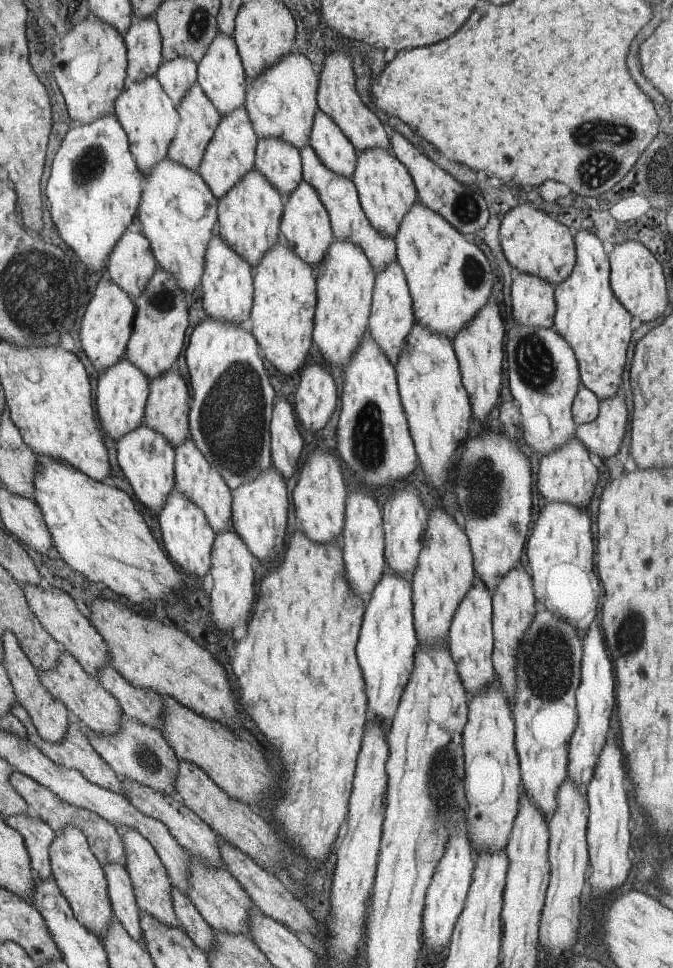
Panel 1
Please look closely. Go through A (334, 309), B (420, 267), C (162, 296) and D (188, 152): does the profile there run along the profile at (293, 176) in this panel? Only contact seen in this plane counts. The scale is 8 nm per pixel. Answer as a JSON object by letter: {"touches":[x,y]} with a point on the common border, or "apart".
{"A":"apart","B":"apart","C":"apart","D":"apart"}

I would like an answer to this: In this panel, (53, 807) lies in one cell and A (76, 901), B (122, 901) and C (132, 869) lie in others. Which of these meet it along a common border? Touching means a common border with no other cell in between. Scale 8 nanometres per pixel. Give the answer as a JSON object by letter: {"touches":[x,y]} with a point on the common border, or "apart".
{"A":{"touches":[86,840]},"B":{"touches":[113,862]},"C":{"touches":[122,845]}}

